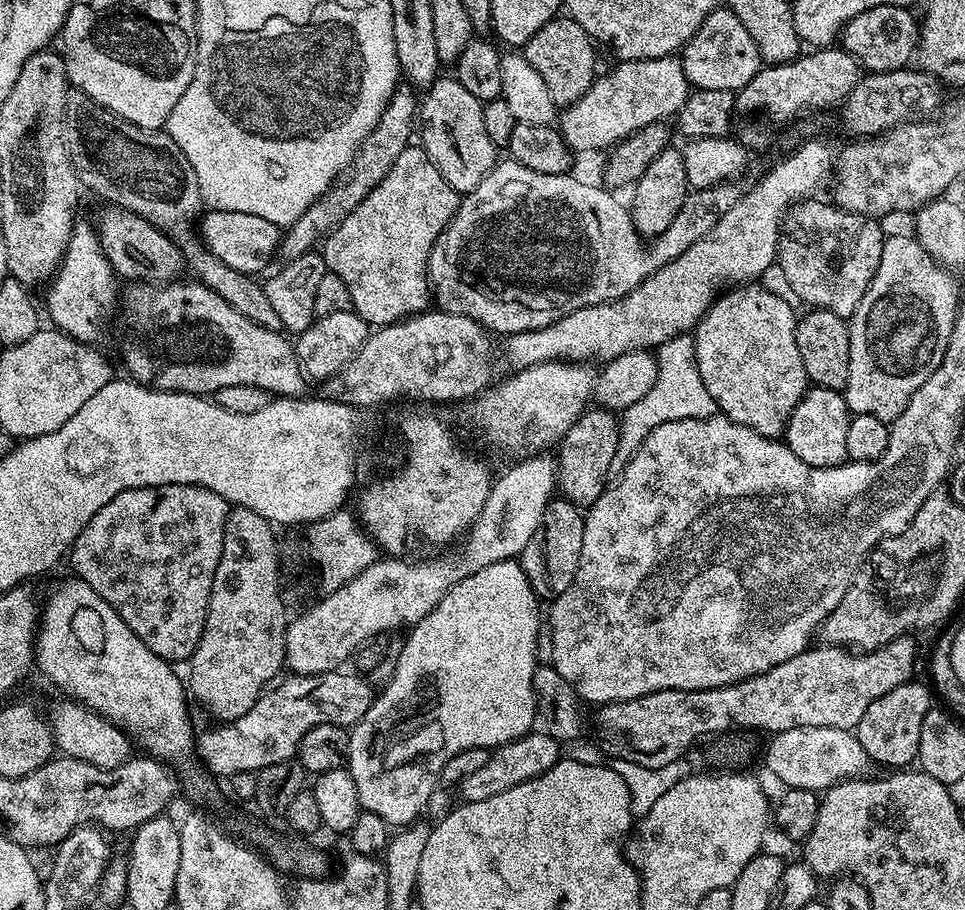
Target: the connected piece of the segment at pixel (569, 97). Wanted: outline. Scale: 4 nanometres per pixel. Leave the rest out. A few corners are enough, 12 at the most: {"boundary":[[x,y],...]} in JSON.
{"boundary":[[557,14],[523,44],[550,98],[567,106],[598,75],[592,37]]}

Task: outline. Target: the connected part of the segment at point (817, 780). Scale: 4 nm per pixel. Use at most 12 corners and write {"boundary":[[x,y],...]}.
{"boundary":[[782,730],[763,745],[784,783],[823,794],[863,777],[870,761],[855,731]]}

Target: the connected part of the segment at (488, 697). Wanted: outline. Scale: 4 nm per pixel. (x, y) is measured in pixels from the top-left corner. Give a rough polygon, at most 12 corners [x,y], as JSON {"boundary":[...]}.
{"boundary":[[519,559],[462,578],[403,637],[350,732],[367,811],[412,780],[360,756],[495,750],[533,731],[542,628]]}

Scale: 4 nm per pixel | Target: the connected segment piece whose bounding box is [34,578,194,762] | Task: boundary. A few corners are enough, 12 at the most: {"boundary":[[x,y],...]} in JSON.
{"boundary":[[85,580],[43,601],[35,667],[164,762],[181,673]]}

